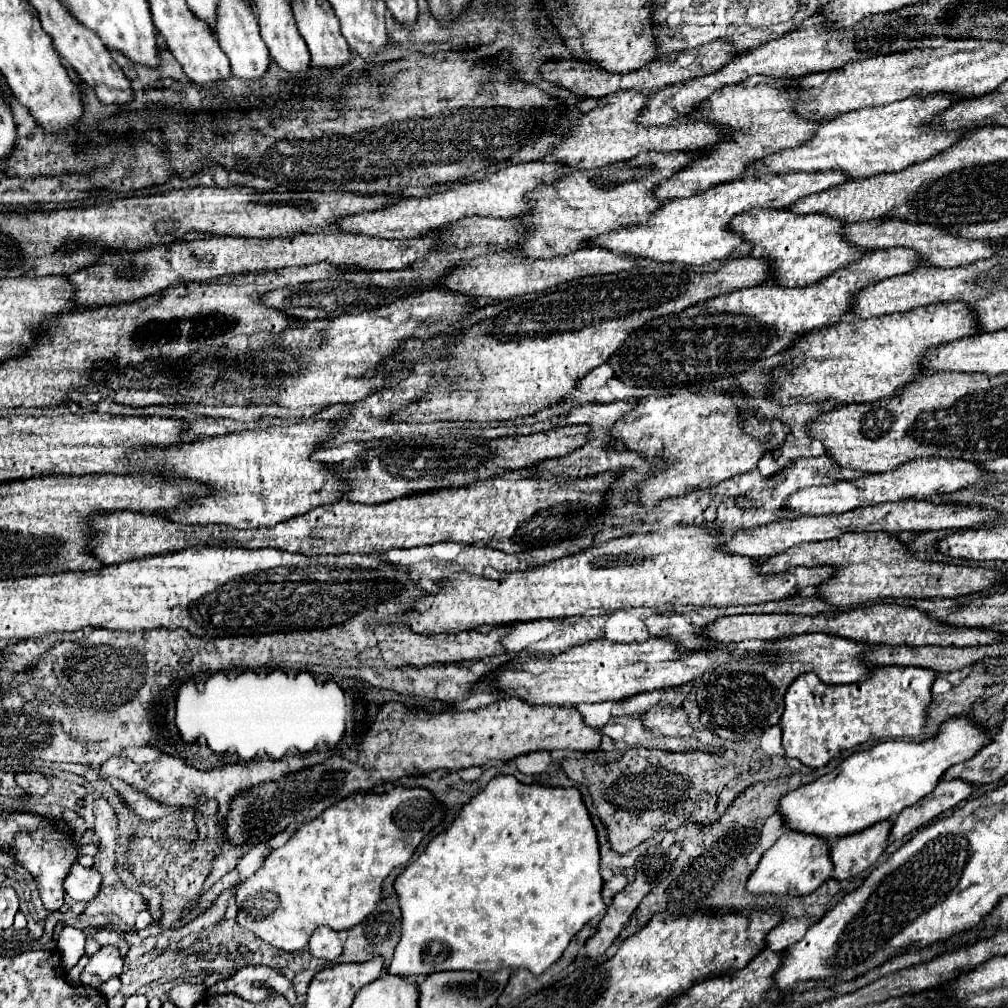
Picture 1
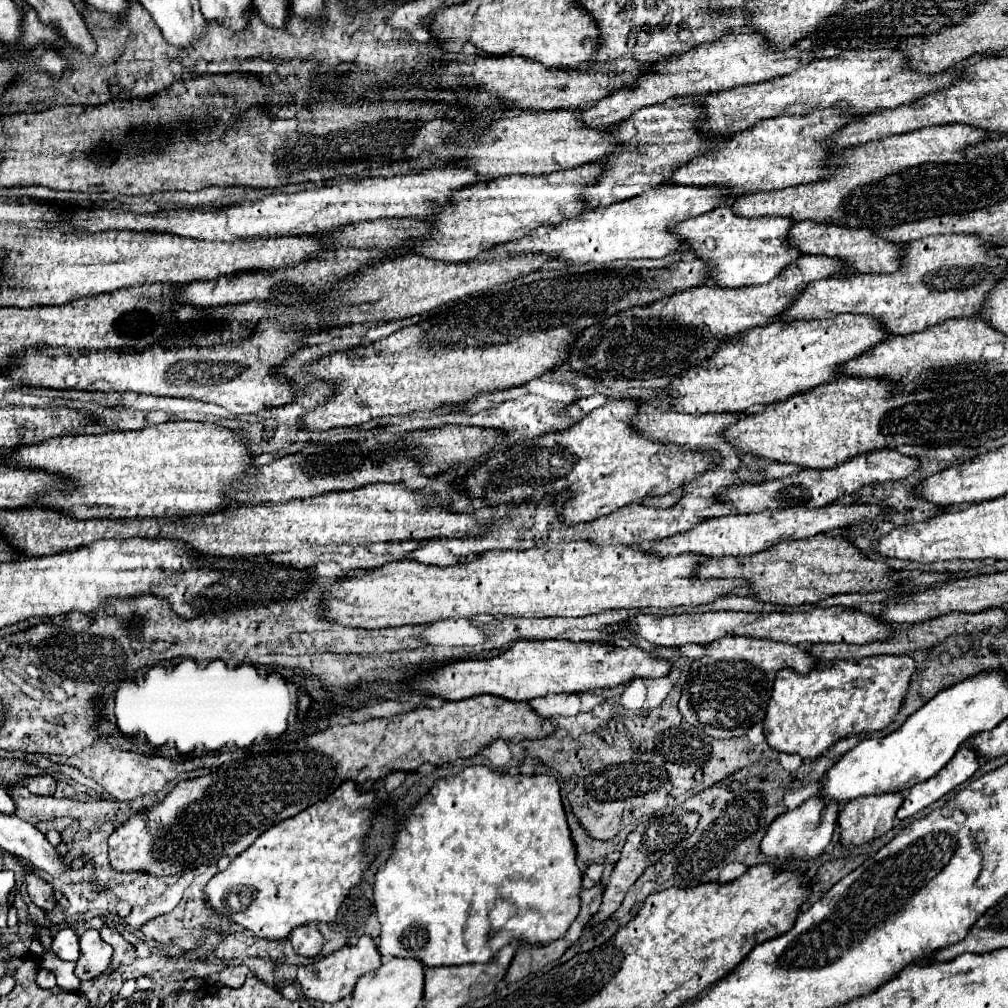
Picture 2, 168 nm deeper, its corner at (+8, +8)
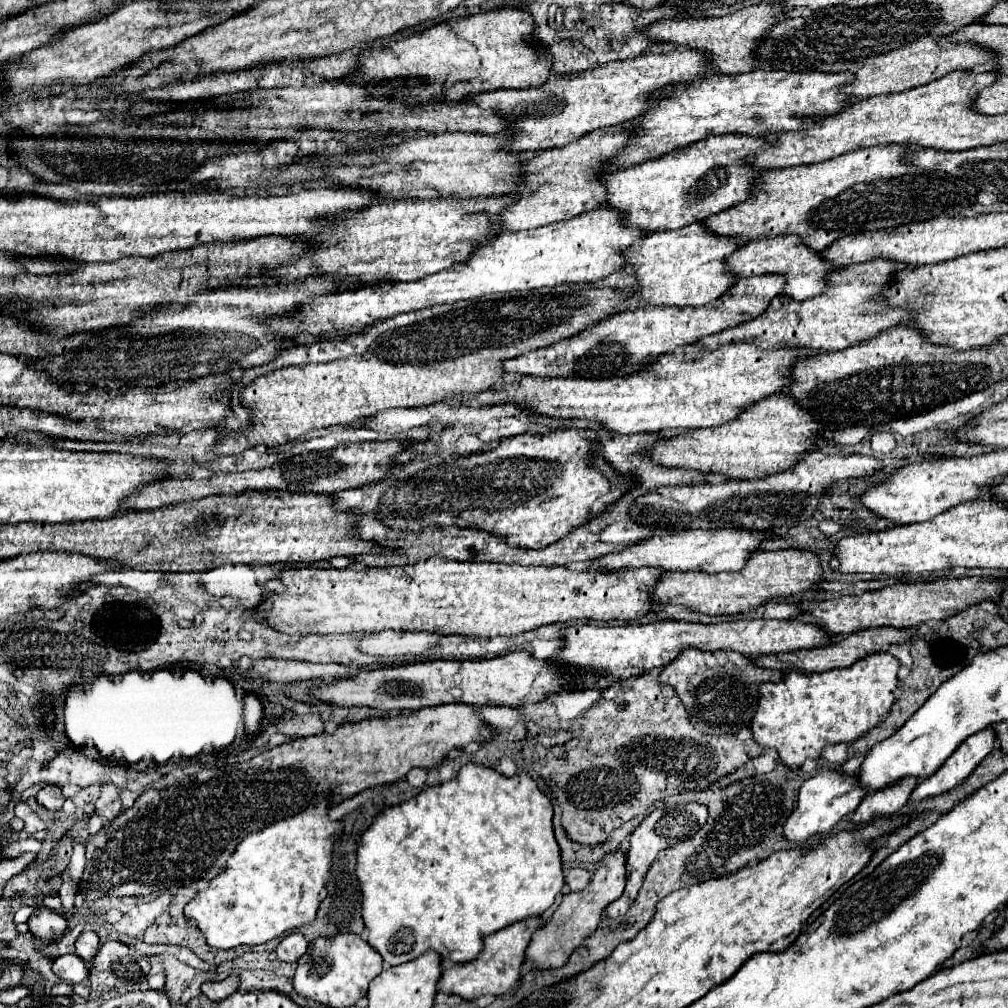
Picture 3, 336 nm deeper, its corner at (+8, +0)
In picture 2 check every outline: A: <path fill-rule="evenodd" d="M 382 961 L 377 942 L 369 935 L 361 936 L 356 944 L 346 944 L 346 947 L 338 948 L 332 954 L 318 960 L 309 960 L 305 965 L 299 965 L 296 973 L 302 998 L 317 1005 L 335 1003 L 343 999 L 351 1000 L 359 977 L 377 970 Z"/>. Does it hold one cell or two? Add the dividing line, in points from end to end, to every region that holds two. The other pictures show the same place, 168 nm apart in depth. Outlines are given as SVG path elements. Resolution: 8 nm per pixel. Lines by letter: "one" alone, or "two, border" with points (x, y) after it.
A: one

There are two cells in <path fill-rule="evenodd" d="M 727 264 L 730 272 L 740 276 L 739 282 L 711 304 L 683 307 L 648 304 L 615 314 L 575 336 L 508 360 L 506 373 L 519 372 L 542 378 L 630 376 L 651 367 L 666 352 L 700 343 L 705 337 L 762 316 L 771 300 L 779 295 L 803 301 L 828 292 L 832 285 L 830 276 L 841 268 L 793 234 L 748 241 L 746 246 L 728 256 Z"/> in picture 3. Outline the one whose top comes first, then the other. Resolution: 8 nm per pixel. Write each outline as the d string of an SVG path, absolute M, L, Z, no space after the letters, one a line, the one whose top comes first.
M793 234L748 241L746 246L738 248L728 256L727 264L730 272L745 279L767 273L786 276L786 288L782 291L782 295L790 296L797 301L828 292L832 285L830 276L841 268L824 259L822 252L811 249L799 236Z
M767 273L747 279L740 277L729 292L719 300L711 301L711 304L683 307L648 304L627 310L593 324L575 336L508 360L506 373L519 372L542 378L606 379L630 376L651 367L666 352L700 343L705 337L762 316L770 307L771 300L782 295L785 288L786 276Z

